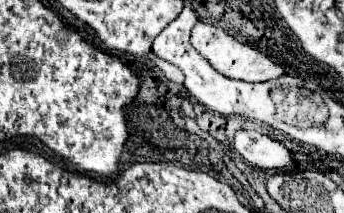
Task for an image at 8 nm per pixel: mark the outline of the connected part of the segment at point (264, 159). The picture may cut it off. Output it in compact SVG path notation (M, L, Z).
M238 131L234 135L232 147L248 161L262 171L270 169L288 169L296 163L294 155L276 139L262 135L258 131Z

